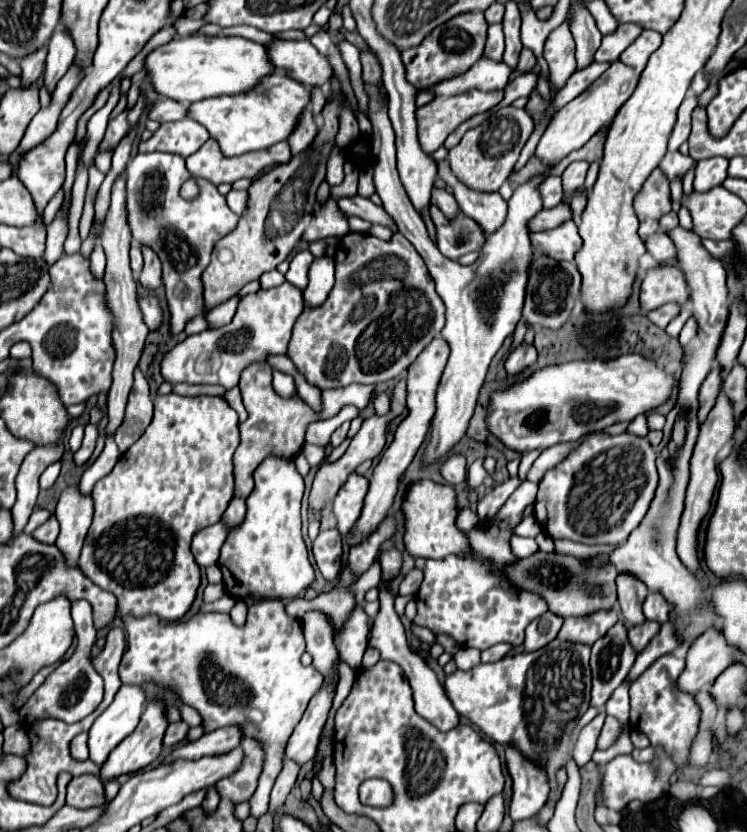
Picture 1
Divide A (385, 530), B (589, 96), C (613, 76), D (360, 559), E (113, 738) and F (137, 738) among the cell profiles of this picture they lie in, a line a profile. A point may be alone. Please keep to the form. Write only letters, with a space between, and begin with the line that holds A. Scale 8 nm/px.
A D
B C
E
F

